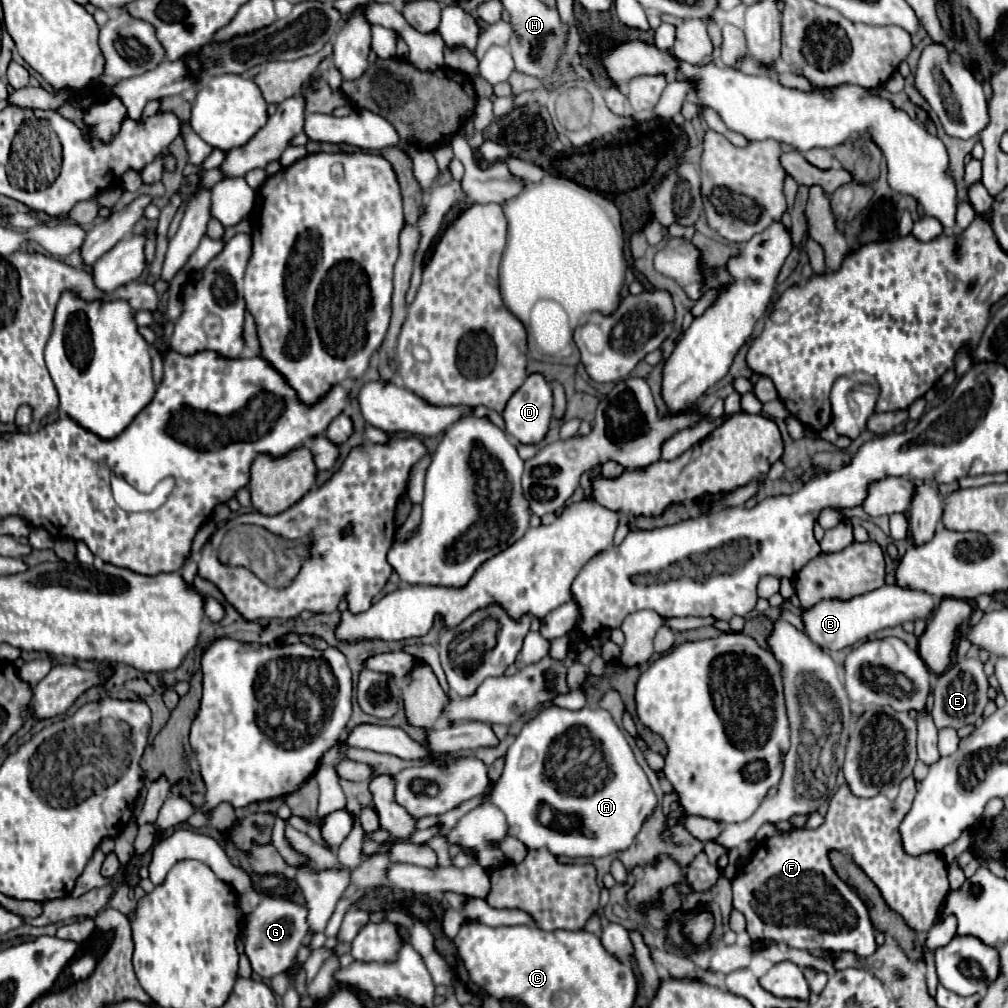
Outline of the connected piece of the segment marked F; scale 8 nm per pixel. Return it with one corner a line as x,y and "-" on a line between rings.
907,778
901,783
901,793
894,800
886,799
883,794
872,799
860,799
854,797
846,785
842,785
830,799
830,807
826,813
826,821
816,831
796,829
792,833
776,833
774,837
766,839
762,843
764,853
758,855
758,847
754,849
754,855
748,859
748,863
738,871
738,875
732,879
732,895
734,895
734,909
744,913
746,917
746,931
750,935
752,943
770,945
770,943
786,943
788,947
806,949
806,951
852,951
860,957
868,957
874,953
874,927
864,911
858,911
858,897
850,891
846,883
842,883
840,877
836,877
828,851
852,851
852,859
864,869
864,873
878,885
882,897
887,905
897,913
914,931
924,933
930,929
930,925
936,921
938,915
938,903
942,897
950,891
948,877
946,877
946,863
942,855
920,855
910,857
904,855
900,847
900,835
896,835
900,819
908,813
908,807
912,805
916,795
916,781

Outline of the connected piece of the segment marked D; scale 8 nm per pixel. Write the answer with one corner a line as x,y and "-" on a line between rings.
528,375
512,393
502,417
510,437
520,443
540,443
552,417
552,387
544,375

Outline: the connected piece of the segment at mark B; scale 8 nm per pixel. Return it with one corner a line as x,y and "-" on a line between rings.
884,585
880,589
874,589
866,595
852,597
848,601
840,599
826,599
816,603
810,609
802,609
800,617
804,621
806,635
822,649
840,651
846,647
852,647
854,643
864,641
868,635
882,631
886,627
896,627
906,621
918,621
928,619
934,609
934,599
928,593
902,589
896,585

